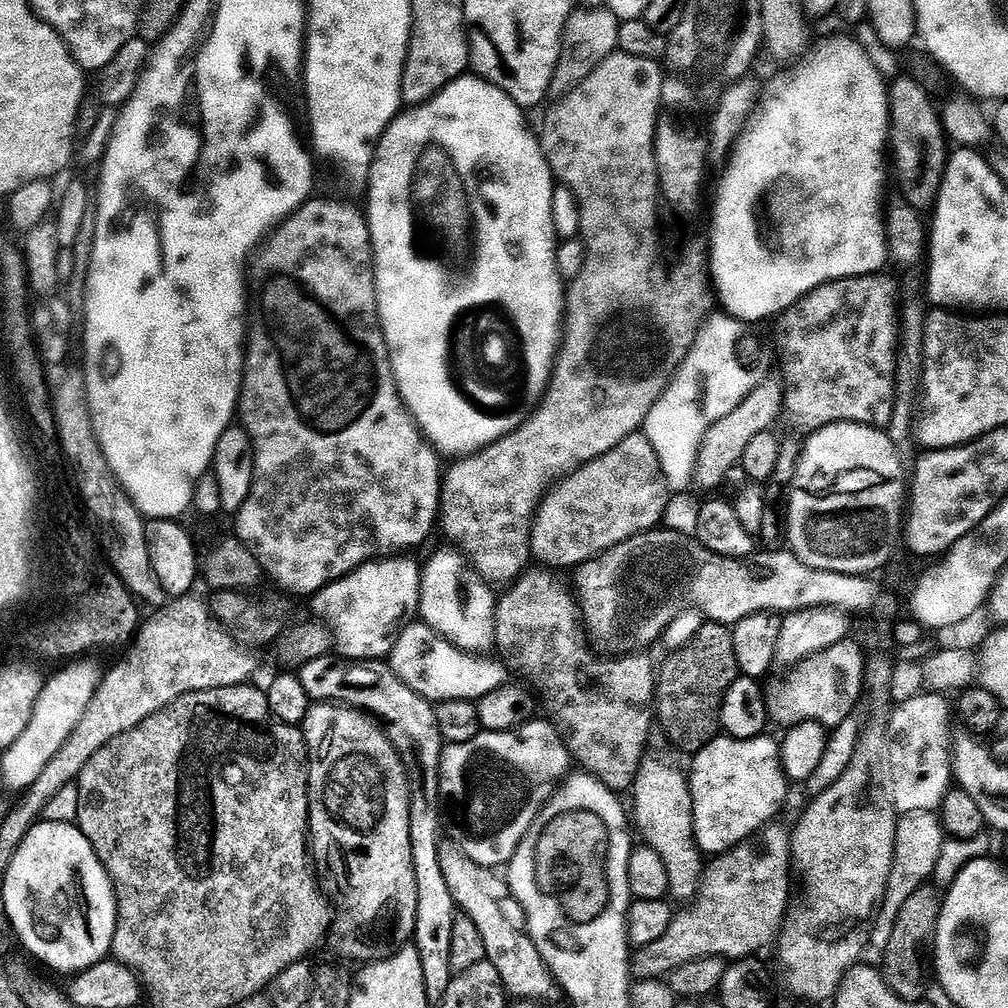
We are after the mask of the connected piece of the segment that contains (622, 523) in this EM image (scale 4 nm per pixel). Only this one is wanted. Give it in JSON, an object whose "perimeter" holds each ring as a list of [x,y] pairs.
{"perimeter":[[[643,434],[627,436],[621,444],[614,446],[614,450],[581,464],[557,479],[544,493],[532,519],[532,555],[541,565],[553,570],[576,568],[584,563],[587,565],[614,546],[642,532],[653,531],[663,521],[669,499],[668,480],[664,477],[654,446]]]}

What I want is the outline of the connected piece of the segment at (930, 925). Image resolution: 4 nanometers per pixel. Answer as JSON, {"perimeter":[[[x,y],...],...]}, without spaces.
{"perimeter":[[[932,882],[924,883],[920,889],[915,890],[914,894],[907,899],[902,912],[898,915],[896,925],[894,925],[894,934],[890,939],[889,948],[882,953],[882,973],[885,982],[890,990],[902,999],[909,1000],[912,1003],[923,1001],[928,995],[928,976],[930,980],[930,961],[934,956],[934,941],[936,938],[936,927],[940,917],[940,907],[944,905],[944,898],[941,889],[936,889]]]}

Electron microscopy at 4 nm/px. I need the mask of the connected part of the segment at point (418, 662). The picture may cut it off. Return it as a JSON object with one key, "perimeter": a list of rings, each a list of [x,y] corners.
{"perimeter":[[[413,622],[401,632],[392,651],[390,663],[397,678],[429,702],[479,702],[486,694],[498,690],[510,680],[507,670],[504,669],[505,661],[491,660],[490,656],[464,651],[427,624]]]}

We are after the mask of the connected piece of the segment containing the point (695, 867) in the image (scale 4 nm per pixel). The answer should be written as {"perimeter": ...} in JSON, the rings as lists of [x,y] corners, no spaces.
{"perimeter":[[[656,736],[653,737],[648,744],[647,752],[639,764],[639,769],[636,772],[636,780],[632,787],[632,795],[634,794],[634,798],[632,800],[632,806],[630,804],[630,816],[631,819],[634,821],[634,828],[635,831],[638,833],[640,831],[640,836],[645,845],[649,848],[653,848],[654,850],[658,850],[658,854],[662,858],[662,862],[666,862],[666,874],[670,877],[670,893],[673,897],[677,896],[678,899],[684,900],[680,902],[688,902],[691,901],[692,897],[696,894],[696,889],[700,887],[700,880],[704,877],[704,869],[706,867],[706,860],[705,857],[702,855],[700,848],[696,844],[696,831],[694,830],[694,814],[692,813],[692,802],[693,802],[693,794],[692,794],[692,787],[691,787],[691,779],[689,773],[686,771],[686,766],[684,763],[681,763],[683,757],[681,755],[675,754],[674,756],[672,753],[668,752],[666,748],[669,748],[670,742],[667,737],[664,736]]]}

